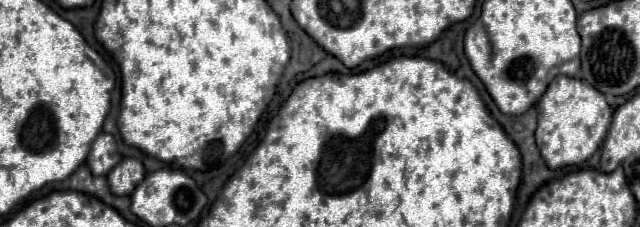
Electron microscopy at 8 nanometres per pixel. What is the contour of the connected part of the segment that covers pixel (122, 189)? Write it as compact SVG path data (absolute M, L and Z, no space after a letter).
M123 158L107 176L115 196L129 196L145 178L145 168L137 158Z

